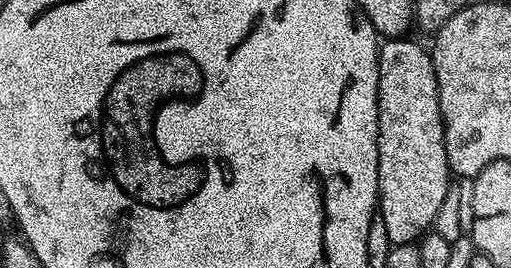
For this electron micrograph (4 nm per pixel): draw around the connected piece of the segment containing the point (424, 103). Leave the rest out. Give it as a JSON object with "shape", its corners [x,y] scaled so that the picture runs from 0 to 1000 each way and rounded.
{"shape":[[[804,138],[757,146],[742,183],[742,478],[738,481],[742,604],[742,750],[738,802],[753,825],[761,899],[812,907],[849,851],[851,813],[877,709],[886,694],[883,619],[871,571],[871,496],[859,388],[859,336],[843,194],[810,160]]]}

